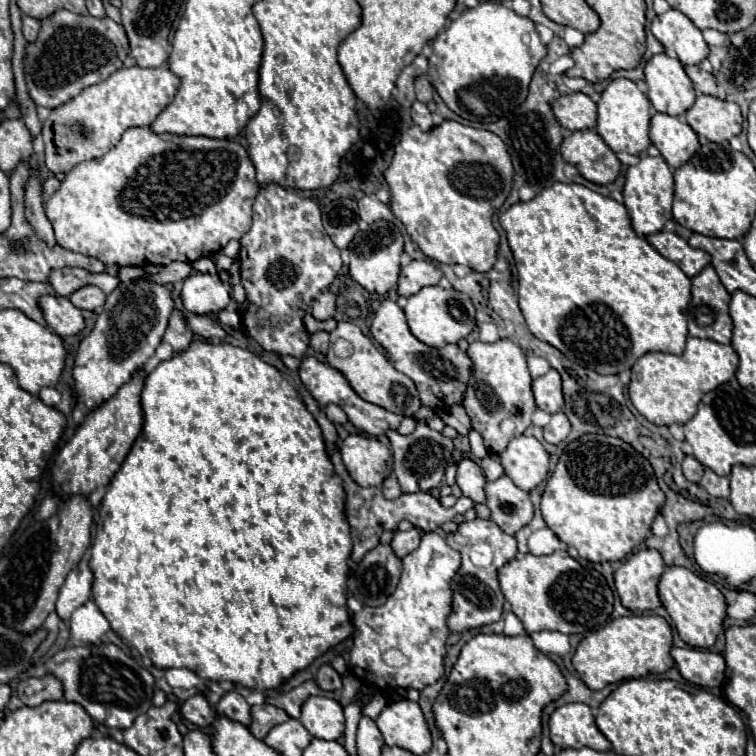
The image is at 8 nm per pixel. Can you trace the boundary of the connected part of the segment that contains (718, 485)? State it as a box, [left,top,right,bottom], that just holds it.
[698,468,730,498]

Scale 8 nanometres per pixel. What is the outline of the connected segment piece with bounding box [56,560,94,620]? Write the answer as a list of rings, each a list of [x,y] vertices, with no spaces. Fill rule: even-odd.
[[[82,560],[66,578],[64,586],[60,588],[60,596],[56,602],[56,614],[62,620],[68,620],[70,614],[82,606],[82,602],[90,600],[90,590],[92,590],[92,572],[88,568],[88,562]]]

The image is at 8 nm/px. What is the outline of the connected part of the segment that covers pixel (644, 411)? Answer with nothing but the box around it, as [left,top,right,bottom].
[628,338,738,424]

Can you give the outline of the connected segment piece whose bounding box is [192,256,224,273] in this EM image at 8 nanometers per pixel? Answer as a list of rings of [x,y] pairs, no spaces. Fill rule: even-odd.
[[[206,256],[198,259],[195,262],[193,262],[192,263],[192,268],[193,267],[196,271],[202,272],[202,273],[205,273],[205,272],[208,272],[208,273],[224,272],[220,268],[218,268],[209,257],[206,257]]]

